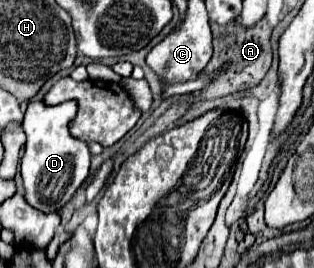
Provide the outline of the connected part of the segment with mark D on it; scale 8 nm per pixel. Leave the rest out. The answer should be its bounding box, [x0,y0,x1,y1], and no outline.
[21,102,89,212]

